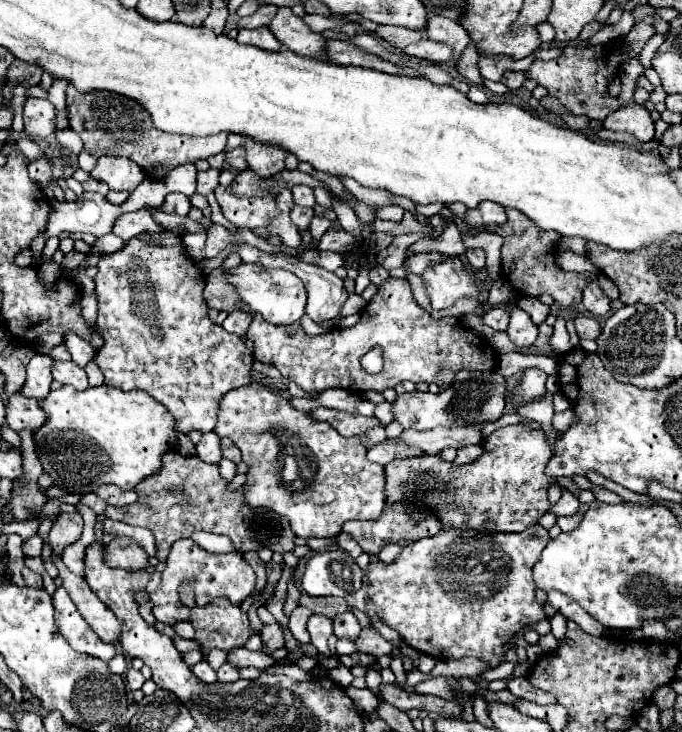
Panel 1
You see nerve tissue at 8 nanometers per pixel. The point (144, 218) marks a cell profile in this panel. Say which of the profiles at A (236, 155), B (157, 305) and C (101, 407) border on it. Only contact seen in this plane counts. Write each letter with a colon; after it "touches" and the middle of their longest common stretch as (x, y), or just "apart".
A: apart
B: touches (144, 232)
C: apart

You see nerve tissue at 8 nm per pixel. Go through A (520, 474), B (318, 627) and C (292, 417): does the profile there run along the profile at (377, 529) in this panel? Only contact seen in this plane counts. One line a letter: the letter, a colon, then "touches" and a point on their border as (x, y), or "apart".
A: touches (420, 508)
B: apart
C: touches (364, 519)

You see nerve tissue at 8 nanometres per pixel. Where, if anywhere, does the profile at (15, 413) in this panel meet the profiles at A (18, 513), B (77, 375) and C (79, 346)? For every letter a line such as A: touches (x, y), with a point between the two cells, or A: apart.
A: touches (26, 430)
B: apart
C: apart

